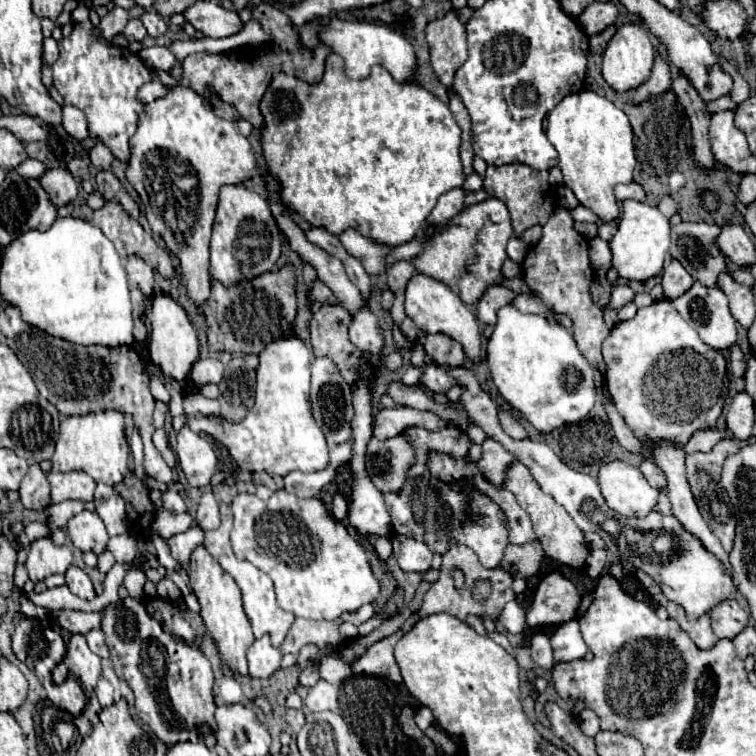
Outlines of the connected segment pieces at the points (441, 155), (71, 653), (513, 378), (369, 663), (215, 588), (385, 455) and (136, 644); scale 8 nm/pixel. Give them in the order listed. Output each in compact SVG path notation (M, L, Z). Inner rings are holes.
M331 52L325 60L325 68L320 82L317 82L317 84L307 84L307 82L303 82L303 80L299 80L295 76L287 76L287 74L279 72L279 76L273 76L271 84L267 86L267 92L263 94L263 100L261 100L259 108L261 108L261 116L265 120L265 126L261 128L261 148L263 148L263 156L265 156L265 162L269 166L271 176L279 182L281 202L289 210L297 212L311 226L323 226L325 230L329 230L335 236L343 234L347 228L355 228L363 236L373 238L373 240L377 240L381 244L399 246L399 244L411 242L417 236L417 232L423 228L423 222L431 214L437 198L443 192L447 192L447 190L463 186L465 174L463 174L461 160L459 160L461 128L457 126L449 106L445 102L441 102L435 94L425 90L415 80L395 82L395 78L383 66L373 66L371 76L365 78L365 80L351 80L345 74L343 58Z
M73 634L67 644L67 656L65 664L69 672L81 682L85 692L93 692L99 676L101 676L101 660L97 654L93 654L87 646L87 640L83 634Z
M503 306L497 316L495 330L487 342L487 366L491 378L501 396L537 428L539 432L551 432L553 428L583 420L595 404L595 368L579 352L575 338L561 324L551 324L545 316L521 314L515 306Z
M411 614L399 632L395 632L395 634L391 634L379 642L375 642L373 646L369 646L367 652L351 664L351 672L381 676L381 678L387 678L391 682L403 682L401 670L393 658L393 648L395 648L397 640L405 632L409 632L417 622L419 622L419 614Z
M197 546L191 552L191 560L189 560L189 578L191 578L191 590L195 592L195 596L201 602L201 618L207 626L207 630L211 632L213 640L217 642L221 656L225 660L225 664L239 672L239 674L247 674L247 660L245 660L245 652L253 642L253 632L251 632L251 624L247 620L247 614L243 610L243 602L241 602L241 590L235 584L235 580L219 566L219 562L207 552L205 546Z
M405 434L385 442L371 438L371 458L367 458L367 474L375 488L383 494L399 494L407 482L407 472L415 464L415 448Z
M127 598L119 604L107 604L103 610L101 630L105 634L107 648L111 652L111 660L115 666L115 674L129 684L129 688L135 694L135 710L143 724L147 724L159 740L163 740L167 746L177 742L205 742L209 734L215 734L215 702L213 702L213 672L209 660L203 656L203 652L197 646L189 646L183 640L167 634L157 620L153 620L143 604L139 600Z

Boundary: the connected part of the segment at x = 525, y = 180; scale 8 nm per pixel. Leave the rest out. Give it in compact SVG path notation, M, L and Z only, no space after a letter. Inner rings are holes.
M507 164L507 166L487 166L487 174L485 174L485 184L483 188L505 202L505 206L509 208L511 220L513 220L513 230L517 236L521 236L527 228L535 226L535 224L545 224L549 214L555 208L555 194L553 188L547 180L549 172L545 170L533 170L525 164Z

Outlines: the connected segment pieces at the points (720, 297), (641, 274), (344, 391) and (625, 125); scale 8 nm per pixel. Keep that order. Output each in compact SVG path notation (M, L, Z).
M695 282L691 286L691 290L687 290L683 296L671 300L671 304L699 332L703 342L709 344L711 348L727 350L727 348L735 346L735 342L737 342L737 322L735 322L735 318L729 312L727 296L723 294L721 288L707 288L707 286L699 284L699 282Z
M637 200L623 202L619 230L609 242L613 252L613 266L621 278L647 280L663 270L663 258L669 248L669 220L655 208Z
M315 358L311 366L311 406L313 418L321 432L327 438L327 444L341 444L351 438L351 420L353 420L353 396L349 384L341 378L339 370L329 358Z
M583 90L583 92L563 98L551 110L551 114L547 118L547 138L559 152L559 166L563 170L565 186L569 186L573 190L573 194L577 196L581 206L593 210L603 222L617 220L619 208L617 208L617 198L613 194L613 188L617 184L629 184L633 180L633 170L637 164L635 146L633 146L633 130L631 130L627 114L621 108L617 108L613 102L609 102L607 98L603 98L591 90Z

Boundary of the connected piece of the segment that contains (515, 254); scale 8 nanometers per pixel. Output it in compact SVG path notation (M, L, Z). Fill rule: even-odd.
M513 236L507 244L507 256L515 262L515 264L521 264L525 260L525 254L527 254L527 246L517 238Z

